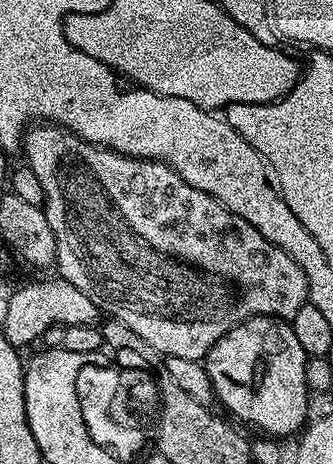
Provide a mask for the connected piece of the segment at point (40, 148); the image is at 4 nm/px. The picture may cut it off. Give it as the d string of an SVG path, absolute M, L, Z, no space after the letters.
M58 125L35 126L32 126L24 134L21 151L22 154L27 154L26 166L31 167L33 173L37 173L37 181L41 181L42 209L45 217L49 219L50 228L53 229L53 237L57 237L55 267L58 274L65 281L69 281L69 285L77 285L77 289L81 289L81 293L85 293L85 297L89 297L96 303L100 312L107 314L108 311L112 320L126 325L128 332L136 339L143 340L150 350L152 347L153 350L160 351L160 356L163 357L181 357L182 359L199 361L206 356L207 350L218 339L225 337L225 333L229 333L229 329L233 329L238 323L244 323L246 319L252 319L258 315L271 315L275 319L290 321L297 313L297 309L301 309L301 305L305 305L309 301L305 273L301 269L301 265L297 265L297 261L293 261L293 257L289 257L289 253L285 253L281 249L277 249L277 245L265 241L265 237L261 237L261 233L257 233L257 229L253 229L253 225L249 225L249 221L245 221L241 217L237 217L237 213L225 209L225 205L221 205L221 201L209 197L209 193L201 193L201 189L193 189L193 185L189 185L189 181L185 181L171 167L166 167L164 163L158 163L152 159L138 159L132 155L122 155L116 151L110 151L108 147L98 147L96 143L78 139L66 127Z

